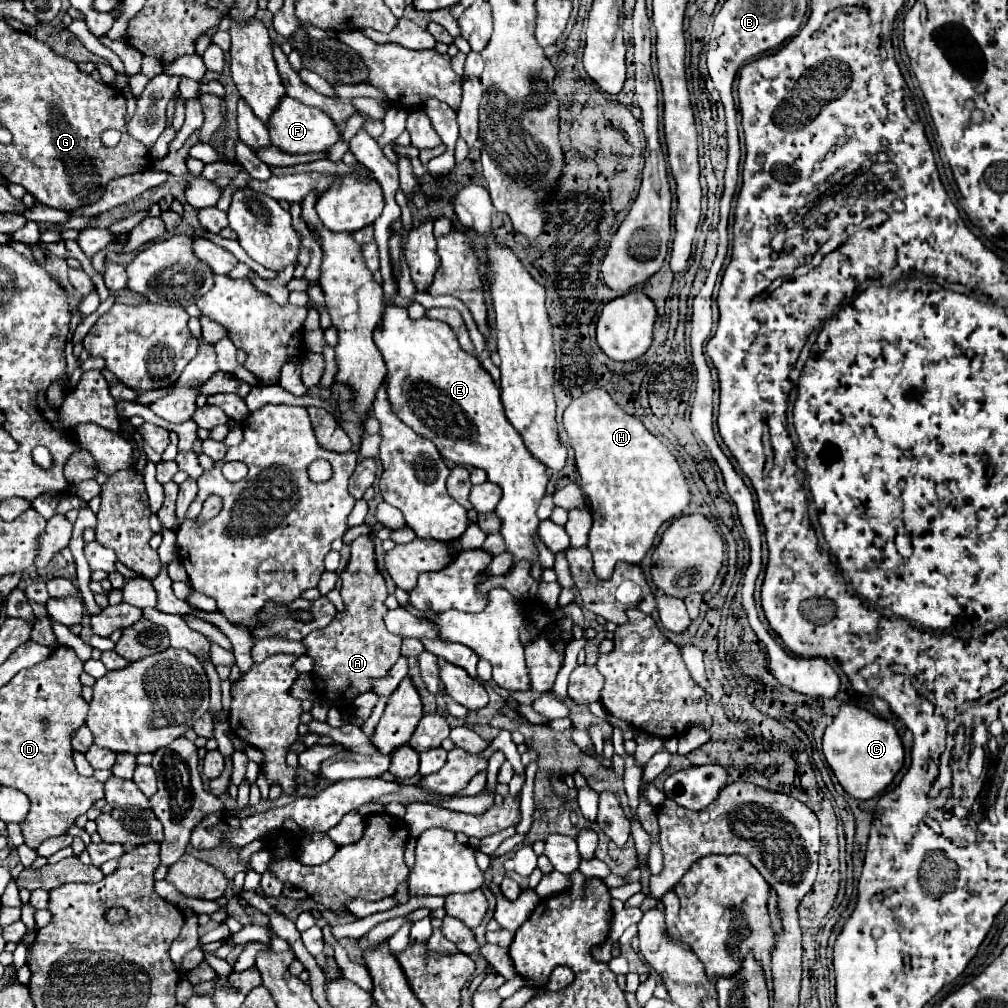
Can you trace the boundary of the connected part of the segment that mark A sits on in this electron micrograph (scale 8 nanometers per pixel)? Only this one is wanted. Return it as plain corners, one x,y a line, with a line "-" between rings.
362,534
352,542
350,560
340,572
340,582
340,594
346,606
344,612
338,612
328,626
308,634
302,644
306,646
306,654
316,660
310,676
322,700
334,706
352,706
360,694
372,690
374,680
388,676
390,668
400,658
402,644
402,638
388,632
384,624
384,614
388,612
384,600
388,598
388,590
376,566
374,540
370,534

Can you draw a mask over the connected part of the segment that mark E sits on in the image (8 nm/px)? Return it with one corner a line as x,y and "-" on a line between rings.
390,302
384,304
382,322
374,330
374,344
380,350
384,364
386,364
384,382
386,382
388,402
390,402
392,412
402,422
406,422
416,434
432,440
436,448
440,450
442,458
452,460
454,464
460,464
460,466
482,468
488,474
488,480
502,488
502,498
496,506
496,514
502,522
500,534
506,542
506,550
514,558
512,566
516,566
522,560
530,564
538,562
536,508
548,486
548,468
536,458
532,458
532,454
528,454
520,434
508,424
508,418
504,416
504,410
502,410
502,402
498,398
500,392
492,376
482,368
476,356
460,348
456,334
448,328
446,322
430,320
426,316
414,320
408,316
406,308
390,304

